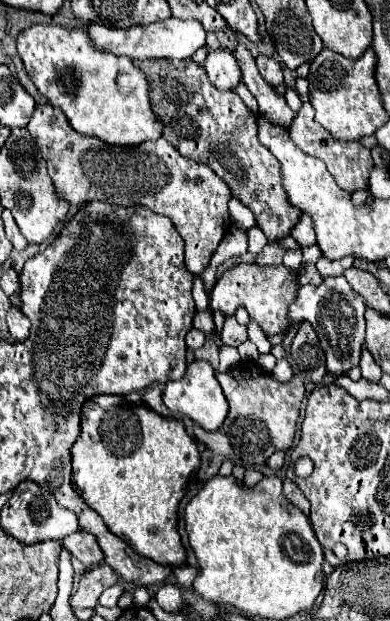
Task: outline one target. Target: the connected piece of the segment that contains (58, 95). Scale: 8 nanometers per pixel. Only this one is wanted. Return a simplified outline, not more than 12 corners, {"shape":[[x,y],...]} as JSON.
{"shape":[[35,24],[17,50],[75,132],[161,136],[143,72],[83,30]]}

